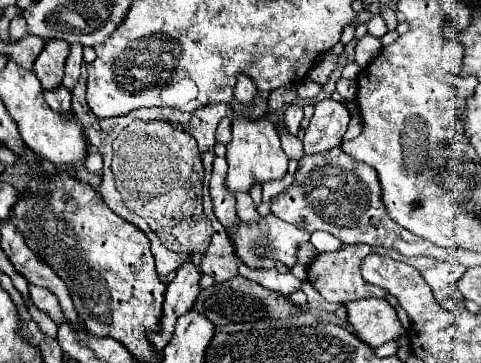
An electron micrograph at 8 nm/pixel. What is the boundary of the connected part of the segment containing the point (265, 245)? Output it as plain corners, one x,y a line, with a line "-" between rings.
270,213
266,217
260,217
256,223
244,223
238,219
238,227
230,229
228,235
230,235
230,241
240,261
252,269
274,269
276,261
292,269
296,265
296,251
300,249
302,243
310,241
308,231
302,231
290,223
284,223

